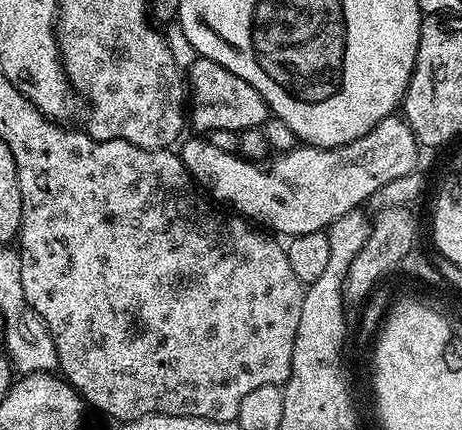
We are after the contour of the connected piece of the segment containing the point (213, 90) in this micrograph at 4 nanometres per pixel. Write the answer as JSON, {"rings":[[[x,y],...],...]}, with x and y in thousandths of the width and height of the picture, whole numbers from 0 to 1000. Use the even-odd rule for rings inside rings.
{"rings":[[[429,130],[429,137],[405,160],[405,193],[413,251],[411,288],[431,309],[463,305],[530,305],[535,298],[565,295],[587,260],[567,221],[545,207],[522,179],[509,177],[498,163],[485,160],[472,144]]]}

